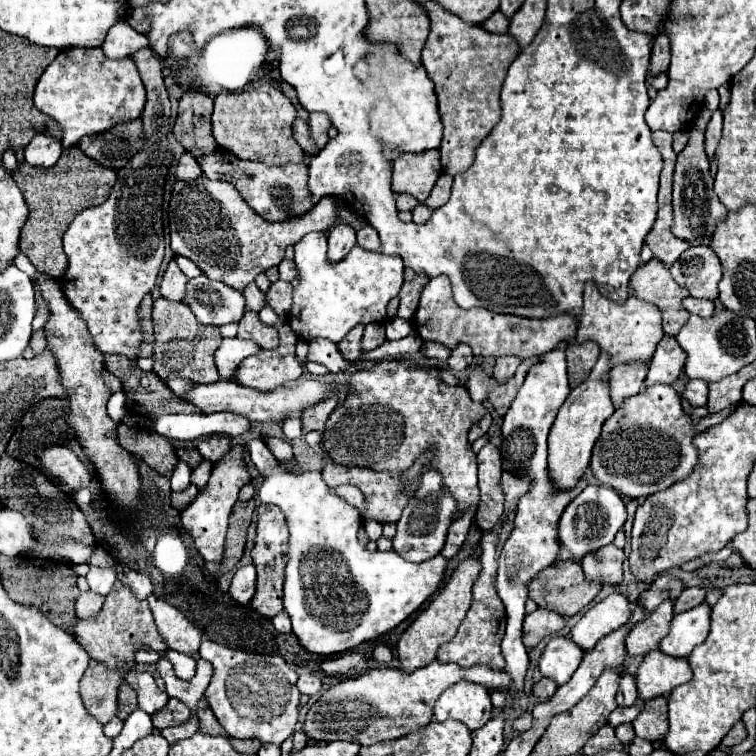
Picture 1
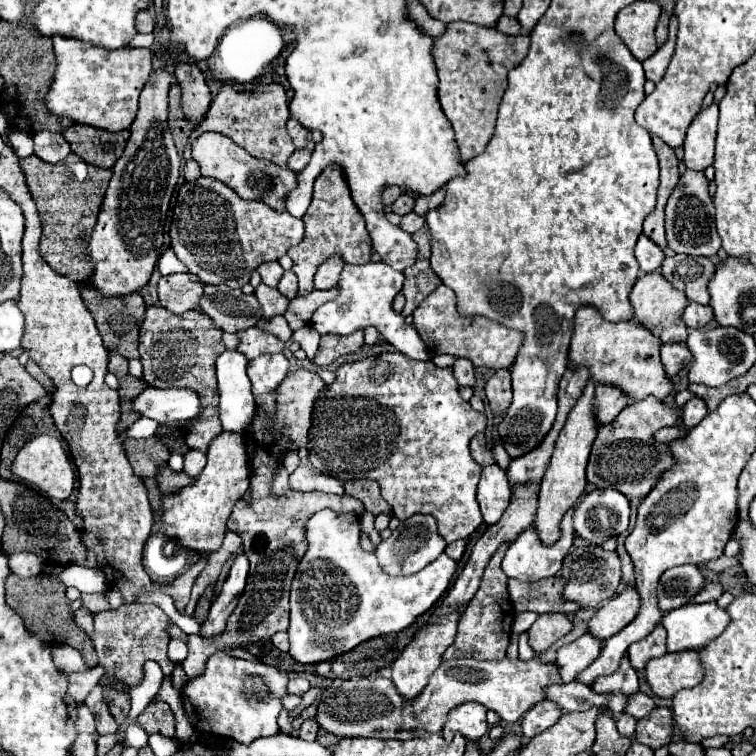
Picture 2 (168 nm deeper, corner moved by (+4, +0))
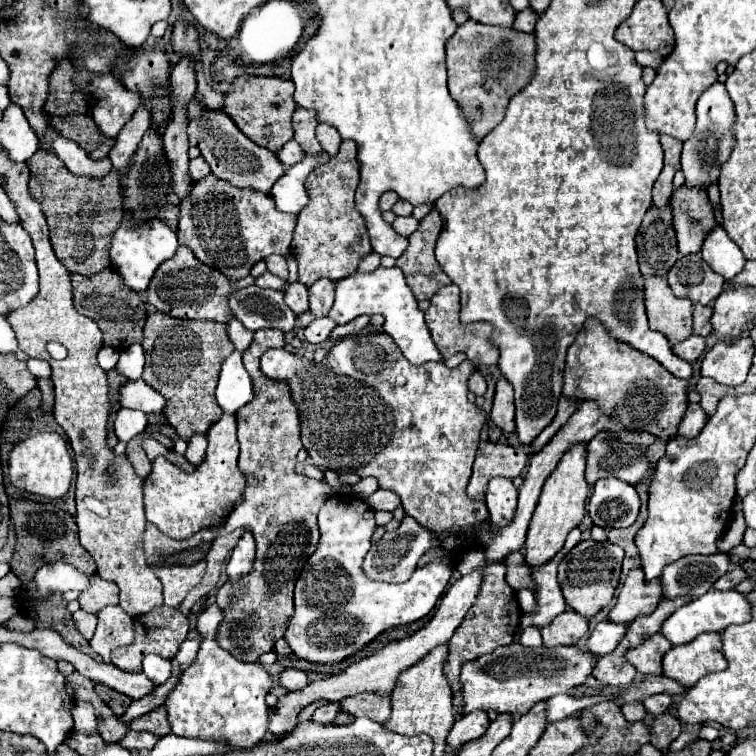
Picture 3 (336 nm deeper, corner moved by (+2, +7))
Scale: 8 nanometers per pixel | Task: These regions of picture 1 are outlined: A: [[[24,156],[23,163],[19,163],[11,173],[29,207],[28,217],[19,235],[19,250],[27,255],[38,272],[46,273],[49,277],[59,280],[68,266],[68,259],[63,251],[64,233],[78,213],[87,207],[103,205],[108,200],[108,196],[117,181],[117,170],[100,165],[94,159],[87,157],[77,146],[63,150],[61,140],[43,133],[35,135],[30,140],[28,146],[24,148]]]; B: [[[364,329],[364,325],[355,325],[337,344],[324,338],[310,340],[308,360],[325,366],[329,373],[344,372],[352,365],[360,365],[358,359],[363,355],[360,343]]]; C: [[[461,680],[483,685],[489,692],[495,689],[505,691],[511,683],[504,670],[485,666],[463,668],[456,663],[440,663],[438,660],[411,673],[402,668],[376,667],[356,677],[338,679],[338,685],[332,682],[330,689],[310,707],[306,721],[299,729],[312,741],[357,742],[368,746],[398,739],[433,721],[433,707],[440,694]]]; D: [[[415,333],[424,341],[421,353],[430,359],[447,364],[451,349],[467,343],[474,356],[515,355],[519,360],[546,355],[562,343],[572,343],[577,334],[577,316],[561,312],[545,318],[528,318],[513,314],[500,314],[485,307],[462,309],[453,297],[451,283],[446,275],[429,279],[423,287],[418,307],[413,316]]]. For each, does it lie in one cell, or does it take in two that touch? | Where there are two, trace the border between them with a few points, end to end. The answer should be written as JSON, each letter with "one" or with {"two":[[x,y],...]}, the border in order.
{"A":{"two":[[63,150],[57,161],[49,167],[35,166],[25,159]]},"B":{"two":[[337,344],[339,352],[347,360],[357,360]]},"C":"one","D":{"two":[[424,342],[440,342],[450,349]]}}

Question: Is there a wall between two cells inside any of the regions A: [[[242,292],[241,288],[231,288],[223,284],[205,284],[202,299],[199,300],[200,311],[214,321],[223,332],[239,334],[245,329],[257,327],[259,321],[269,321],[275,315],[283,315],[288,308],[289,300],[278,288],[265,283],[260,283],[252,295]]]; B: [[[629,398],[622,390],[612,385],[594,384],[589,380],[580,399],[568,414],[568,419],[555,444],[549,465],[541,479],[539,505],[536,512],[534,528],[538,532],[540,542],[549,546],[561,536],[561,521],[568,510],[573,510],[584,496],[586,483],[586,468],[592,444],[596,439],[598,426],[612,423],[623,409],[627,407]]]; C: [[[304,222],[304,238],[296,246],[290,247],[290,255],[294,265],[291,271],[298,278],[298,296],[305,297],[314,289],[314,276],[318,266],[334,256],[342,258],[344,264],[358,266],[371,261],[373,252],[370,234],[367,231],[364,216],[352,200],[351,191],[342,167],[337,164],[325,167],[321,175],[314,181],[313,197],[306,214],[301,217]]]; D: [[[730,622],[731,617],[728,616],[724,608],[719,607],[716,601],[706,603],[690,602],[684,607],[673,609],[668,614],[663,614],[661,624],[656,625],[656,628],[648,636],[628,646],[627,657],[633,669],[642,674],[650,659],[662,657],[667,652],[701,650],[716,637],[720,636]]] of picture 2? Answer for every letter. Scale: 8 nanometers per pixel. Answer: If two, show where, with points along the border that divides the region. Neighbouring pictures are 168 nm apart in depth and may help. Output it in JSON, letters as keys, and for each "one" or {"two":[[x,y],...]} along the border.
{"A":{"two":[[252,294],[260,303],[262,314],[268,320]]},"B":{"two":[[595,384],[593,390],[593,416],[597,426]]},"C":"one","D":{"two":[[661,624],[666,631],[667,651]]}}

